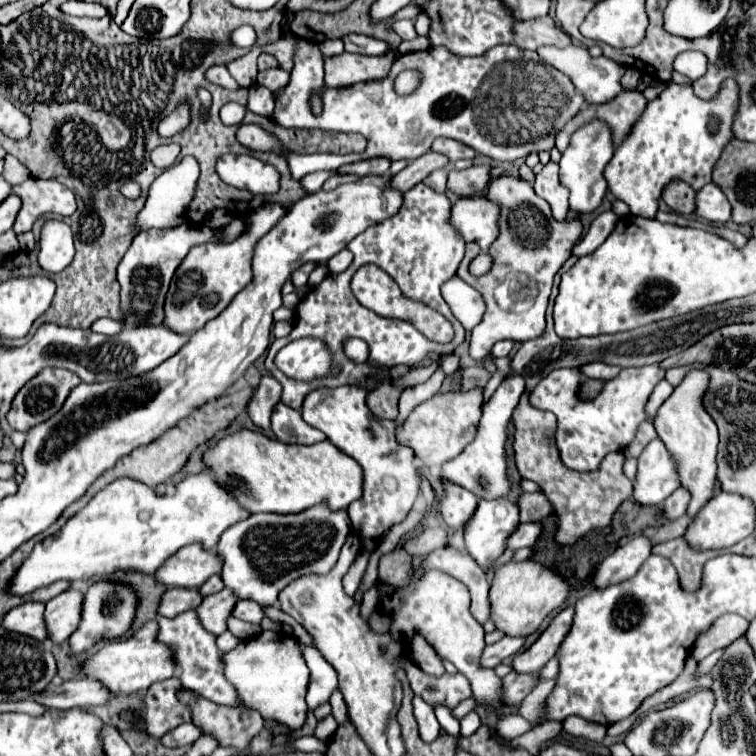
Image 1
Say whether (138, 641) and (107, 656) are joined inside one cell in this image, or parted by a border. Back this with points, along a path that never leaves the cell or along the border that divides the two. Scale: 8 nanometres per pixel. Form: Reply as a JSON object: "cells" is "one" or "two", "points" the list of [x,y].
{"cells":"one","points":[[122,652]]}

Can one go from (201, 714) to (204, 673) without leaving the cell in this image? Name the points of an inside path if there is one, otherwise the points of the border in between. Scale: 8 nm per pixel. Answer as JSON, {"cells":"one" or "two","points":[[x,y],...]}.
{"cells":"two","points":[[183,686],[189,690],[197,691],[197,694],[214,703],[225,706],[240,706],[241,704]]}

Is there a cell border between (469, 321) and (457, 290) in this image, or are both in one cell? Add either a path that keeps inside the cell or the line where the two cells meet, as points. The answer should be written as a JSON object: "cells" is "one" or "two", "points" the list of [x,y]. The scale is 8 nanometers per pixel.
{"cells":"one","points":[[467,306]]}

